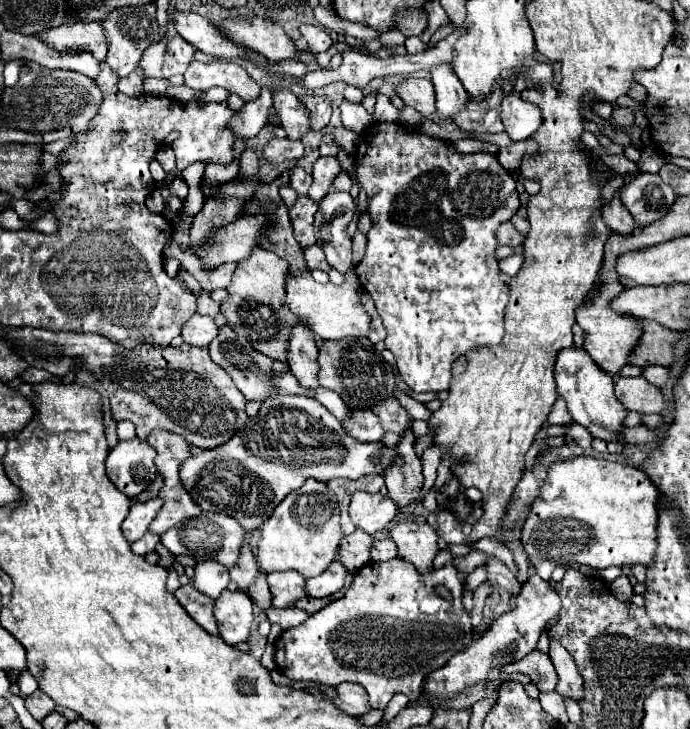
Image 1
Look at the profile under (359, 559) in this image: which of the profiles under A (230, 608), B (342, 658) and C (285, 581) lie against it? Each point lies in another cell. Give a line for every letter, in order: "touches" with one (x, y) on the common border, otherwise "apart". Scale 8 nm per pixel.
A: apart
B: touches (362, 567)
C: apart

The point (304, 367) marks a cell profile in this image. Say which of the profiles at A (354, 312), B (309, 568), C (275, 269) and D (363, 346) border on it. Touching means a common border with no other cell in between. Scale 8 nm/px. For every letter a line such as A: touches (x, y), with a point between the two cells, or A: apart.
A: touches (309, 329)
B: apart
C: touches (288, 339)
D: touches (317, 362)

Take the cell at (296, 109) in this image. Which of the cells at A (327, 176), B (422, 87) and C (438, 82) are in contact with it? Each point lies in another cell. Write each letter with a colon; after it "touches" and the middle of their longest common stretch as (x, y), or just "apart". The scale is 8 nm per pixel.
A: apart
B: apart
C: apart

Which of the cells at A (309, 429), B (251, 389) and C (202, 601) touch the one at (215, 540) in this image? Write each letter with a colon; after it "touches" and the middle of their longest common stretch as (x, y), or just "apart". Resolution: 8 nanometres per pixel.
A: touches (227, 515)
B: apart
C: apart

